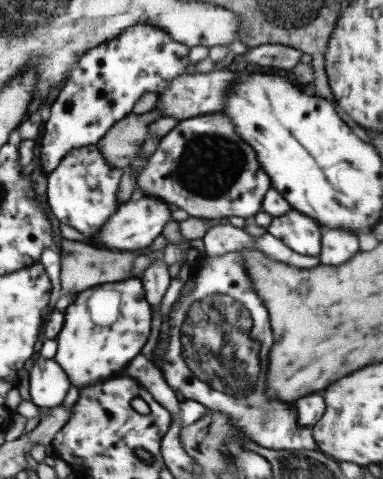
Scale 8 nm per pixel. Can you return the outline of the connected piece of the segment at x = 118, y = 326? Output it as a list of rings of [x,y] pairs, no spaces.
[[[140,277],[130,278],[130,281],[124,283],[108,285],[108,291],[120,293],[122,299],[122,309],[114,323],[94,321],[92,317],[94,313],[90,313],[90,297],[94,297],[96,291],[98,287],[94,287],[94,291],[84,291],[70,304],[72,307],[69,305],[65,309],[66,322],[57,339],[59,348],[54,359],[62,365],[64,371],[70,376],[72,385],[78,389],[122,375],[124,369],[132,363],[132,359],[142,353],[144,345],[152,335],[153,307],[149,300],[146,301],[145,284]]]

